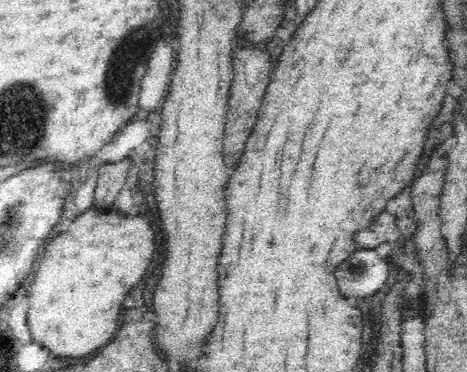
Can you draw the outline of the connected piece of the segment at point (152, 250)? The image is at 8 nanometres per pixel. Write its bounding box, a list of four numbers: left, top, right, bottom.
[27,155,158,356]

